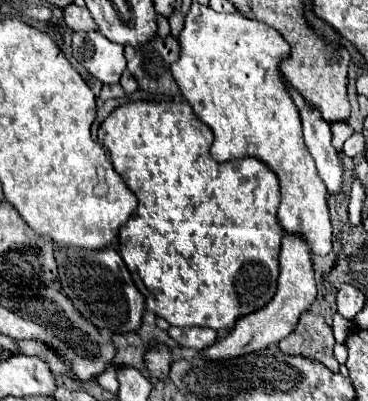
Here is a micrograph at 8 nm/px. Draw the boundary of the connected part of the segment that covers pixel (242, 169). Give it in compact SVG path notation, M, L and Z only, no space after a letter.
M150 101L126 103L106 117L106 121L98 129L97 138L100 145L106 147L106 151L110 153L110 159L112 159L116 173L124 179L124 183L130 187L130 191L138 197L136 211L130 215L130 219L120 229L118 253L124 259L138 291L144 295L148 311L166 319L174 327L210 327L210 329L218 331L218 329L232 329L236 319L262 309L274 297L276 279L278 279L280 241L284 235L284 231L278 225L278 217L276 217L276 211L280 205L280 185L278 185L278 177L262 161L250 159L250 157L228 161L228 163L214 161L210 154L213 133L208 125L204 125L194 115L192 107L186 101L184 103L174 103L174 101L170 101L170 103L166 103L166 101L160 101L160 103L150 103Z

